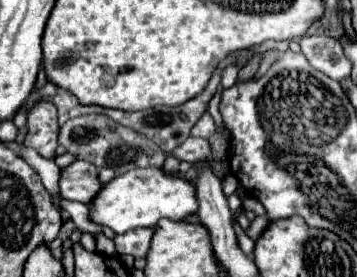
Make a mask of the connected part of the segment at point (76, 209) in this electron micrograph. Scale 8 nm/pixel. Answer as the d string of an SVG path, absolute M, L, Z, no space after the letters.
M60 196L59 205L67 214L69 214L76 228L82 233L95 234L101 232L101 226L90 220L89 208L85 204L65 200Z

